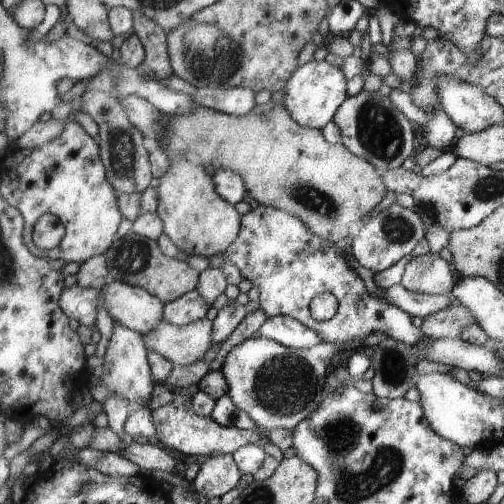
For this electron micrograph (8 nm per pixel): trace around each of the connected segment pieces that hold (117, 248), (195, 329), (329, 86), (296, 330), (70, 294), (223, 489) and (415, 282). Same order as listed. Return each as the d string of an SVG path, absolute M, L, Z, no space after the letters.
M131 231L117 239L105 255L112 280L145 288L147 292L161 298L165 303L174 302L187 292L196 290L201 277L201 273L179 257L165 256L155 240Z
M209 318L185 327L163 320L145 337L148 350L159 352L174 366L189 366L202 360L205 352L213 347L214 322Z
M313 60L300 66L294 76L291 76L285 89L284 104L301 126L321 130L334 121L339 108L348 100L348 84L349 78L345 78L339 66Z
M285 315L268 317L258 331L260 337L279 342L282 346L293 349L311 349L324 343L319 332L315 332L299 320Z
M79 284L66 288L60 298L63 312L79 323L90 328L99 314L99 289L92 289Z
M231 454L209 457L191 482L193 491L205 499L221 498L241 482L242 471Z
M427 253L409 262L400 284L404 288L431 295L451 296L459 280L453 264L437 253Z

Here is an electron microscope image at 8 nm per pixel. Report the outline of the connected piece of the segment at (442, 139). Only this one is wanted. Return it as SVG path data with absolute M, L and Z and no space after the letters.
M442 107L429 112L427 119L428 121L422 131L422 138L427 142L427 146L440 149L444 153L444 148L451 146L453 142L455 143L458 127Z

